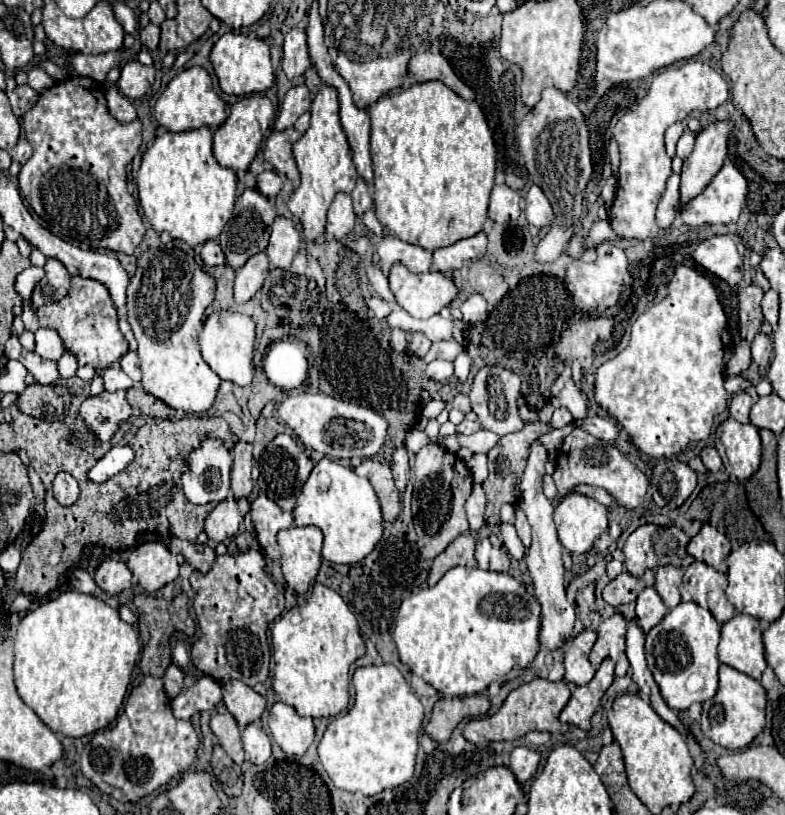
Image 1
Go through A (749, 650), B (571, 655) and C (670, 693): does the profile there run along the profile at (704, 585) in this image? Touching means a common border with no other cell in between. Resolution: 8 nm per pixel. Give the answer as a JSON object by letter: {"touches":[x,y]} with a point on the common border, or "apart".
{"A":{"touches":[729,619]},"B":"apart","C":{"touches":[704,609]}}

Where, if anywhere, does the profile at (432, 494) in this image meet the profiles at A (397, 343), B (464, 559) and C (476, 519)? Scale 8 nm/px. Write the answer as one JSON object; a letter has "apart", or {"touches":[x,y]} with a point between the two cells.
{"A":"apart","B":{"touches":[450,543]},"C":{"touches":[465,509]}}

